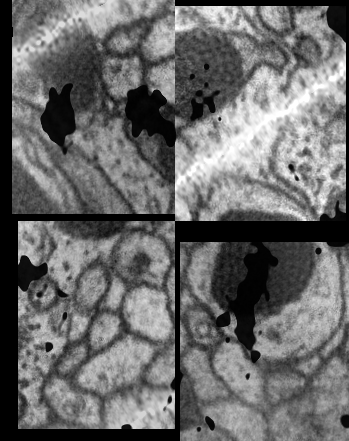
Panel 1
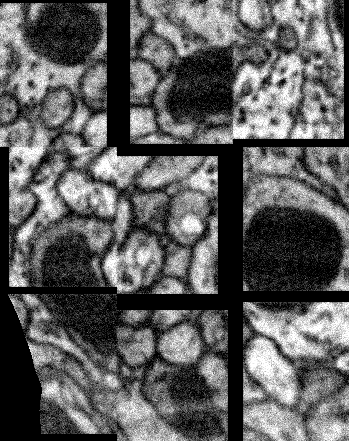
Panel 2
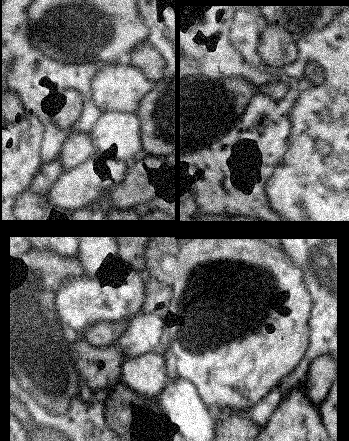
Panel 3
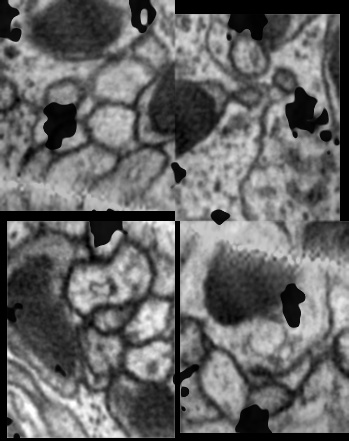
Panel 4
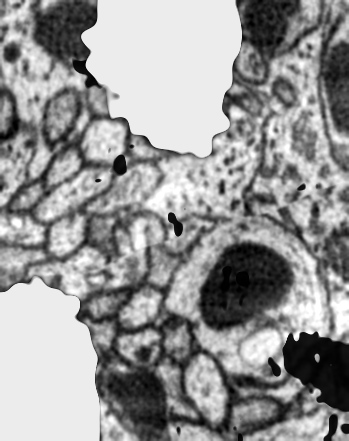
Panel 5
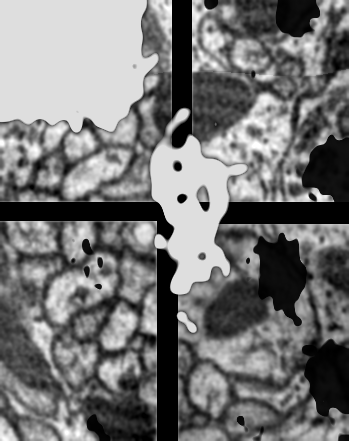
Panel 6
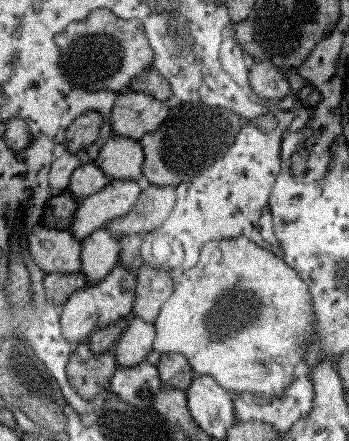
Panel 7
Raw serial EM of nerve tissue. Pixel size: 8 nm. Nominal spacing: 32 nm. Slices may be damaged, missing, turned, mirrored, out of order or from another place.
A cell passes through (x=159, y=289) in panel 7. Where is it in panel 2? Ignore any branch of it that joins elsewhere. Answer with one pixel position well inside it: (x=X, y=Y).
(x=177, y=260)

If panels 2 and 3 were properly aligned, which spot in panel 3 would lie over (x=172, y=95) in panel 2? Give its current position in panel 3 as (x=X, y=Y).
(x=156, y=108)

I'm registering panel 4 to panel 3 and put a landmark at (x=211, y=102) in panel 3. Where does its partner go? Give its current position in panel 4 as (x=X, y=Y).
(x=192, y=105)

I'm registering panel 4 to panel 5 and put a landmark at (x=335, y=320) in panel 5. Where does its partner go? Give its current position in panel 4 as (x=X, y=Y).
(x=333, y=315)

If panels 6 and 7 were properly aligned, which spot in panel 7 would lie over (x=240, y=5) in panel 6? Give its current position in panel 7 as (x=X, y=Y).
(x=258, y=27)

